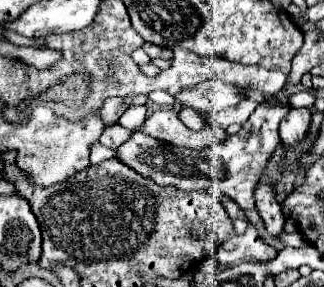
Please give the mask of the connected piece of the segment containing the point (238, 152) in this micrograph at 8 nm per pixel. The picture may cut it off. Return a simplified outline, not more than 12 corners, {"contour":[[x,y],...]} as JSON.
{"contour":[[285,88],[219,146],[189,150],[133,132],[117,158],[159,186],[219,190],[255,210],[281,142]]}

